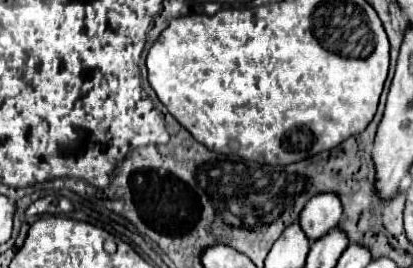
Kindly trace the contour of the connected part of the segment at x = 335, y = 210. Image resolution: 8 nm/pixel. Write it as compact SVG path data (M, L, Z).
M319 192L303 208L299 222L309 240L325 236L343 218L343 204L337 192Z

